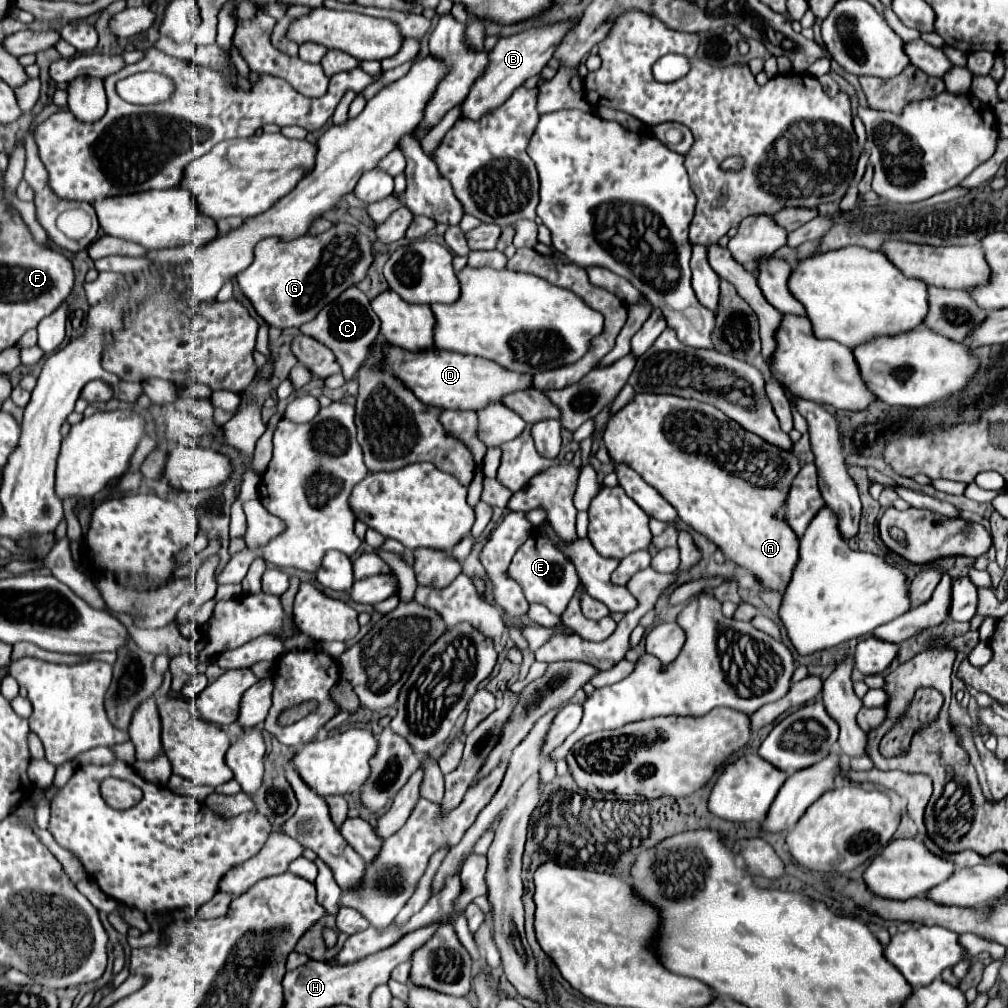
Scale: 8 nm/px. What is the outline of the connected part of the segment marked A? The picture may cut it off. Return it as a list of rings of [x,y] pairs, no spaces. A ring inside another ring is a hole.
[[[638,393],[624,409],[608,419],[604,445],[608,447],[614,463],[624,461],[642,475],[648,485],[658,489],[660,495],[676,507],[680,521],[712,541],[726,559],[750,571],[762,589],[778,593],[786,591],[800,559],[800,543],[786,519],[778,517],[778,511],[786,505],[792,481],[800,471],[800,459],[794,451],[766,443],[762,437],[746,431],[708,403],[652,393]]]

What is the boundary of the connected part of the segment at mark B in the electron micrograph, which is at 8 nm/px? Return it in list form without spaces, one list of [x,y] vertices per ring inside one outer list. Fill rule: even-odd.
[[[560,23],[560,25],[550,25],[550,27],[540,27],[540,29],[530,29],[512,37],[502,37],[498,39],[496,47],[488,53],[488,65],[484,69],[484,73],[472,83],[470,87],[470,95],[462,101],[460,109],[462,109],[462,119],[472,119],[478,121],[484,115],[488,115],[490,111],[498,109],[528,77],[538,75],[548,59],[554,53],[556,43],[560,43],[562,35],[572,27],[572,23]]]

